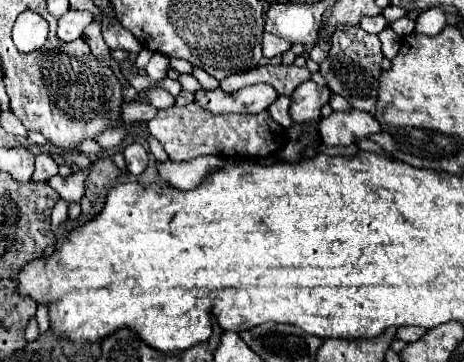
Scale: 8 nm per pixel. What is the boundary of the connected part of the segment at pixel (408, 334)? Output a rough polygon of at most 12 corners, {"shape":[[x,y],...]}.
{"shape":[[416,326],[400,328],[398,340],[414,342],[424,336],[426,330]]}

